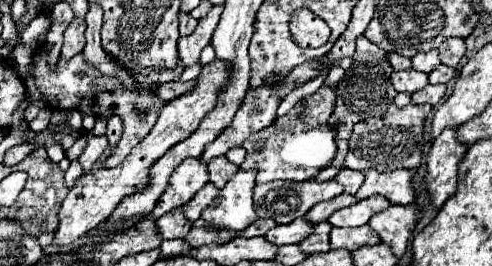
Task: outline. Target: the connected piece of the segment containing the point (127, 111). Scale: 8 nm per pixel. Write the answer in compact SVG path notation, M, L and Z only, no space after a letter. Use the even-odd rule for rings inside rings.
M39 48L37 54L35 54L35 70L33 70L33 76L35 76L35 84L41 92L41 96L45 98L47 106L53 110L77 110L81 114L95 114L95 116L101 116L101 118L111 118L113 114L117 114L123 122L123 136L121 136L121 142L119 146L115 146L109 154L109 158L103 160L103 166L105 168L113 168L117 164L121 164L125 160L125 156L131 152L131 148L141 142L153 128L153 124L157 122L157 116L163 108L163 100L157 98L157 94L153 92L159 84L163 82L173 82L173 80L179 80L179 76L183 74L185 70L185 64L183 62L177 62L177 66L173 70L169 68L161 68L161 66L151 66L151 68L141 68L141 66L121 66L121 70L129 72L129 76L135 80L137 84L137 90L129 90L125 86L121 86L121 82L117 78L111 78L111 76L105 76L101 74L97 68L93 68L93 82L91 78L87 80L87 76L77 76L75 72L83 70L91 70L91 64L79 54L77 60L57 60L57 68L49 68L47 64L47 48ZM141 104L151 104L151 112L147 114L145 122L137 122L137 114L133 114L133 110L141 110Z

